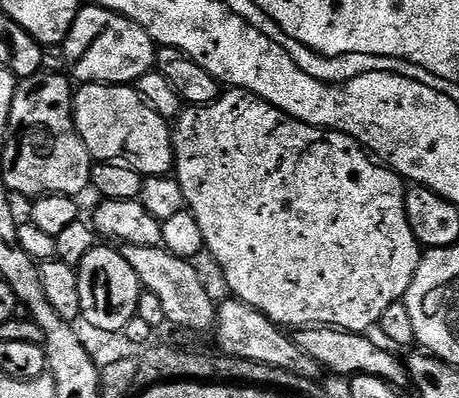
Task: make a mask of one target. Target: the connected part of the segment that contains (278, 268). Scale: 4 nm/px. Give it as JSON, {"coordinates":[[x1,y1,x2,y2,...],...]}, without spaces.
{"coordinates":[[244,89,225,92,213,105,188,107,181,112,174,125,174,176,182,187,187,212,192,213,194,219,198,219,198,227,202,227,205,250,209,254,212,252,212,257,216,260,229,291,232,292,229,294,235,300,262,311,262,315,270,318,275,325,330,325,334,329,367,334,371,325,372,328,379,326,390,303,403,301,420,266,422,246,416,240,414,231,410,231,410,223,406,219,406,185,400,174,383,163,377,163,363,145,358,144,352,137,347,137,345,133,334,133,331,129,320,129,316,125,308,125,305,121,295,121,281,109,274,108,269,101,247,93]]}

